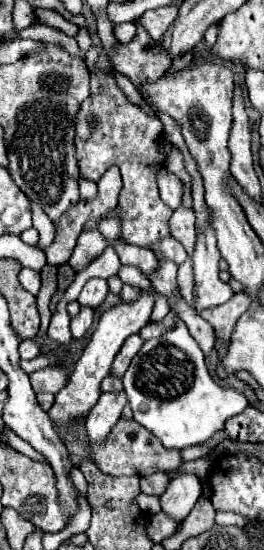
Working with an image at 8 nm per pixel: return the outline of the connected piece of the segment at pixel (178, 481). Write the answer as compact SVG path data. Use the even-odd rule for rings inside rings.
M177 472L161 496L161 508L175 520L185 520L201 496L201 482L191 472Z

